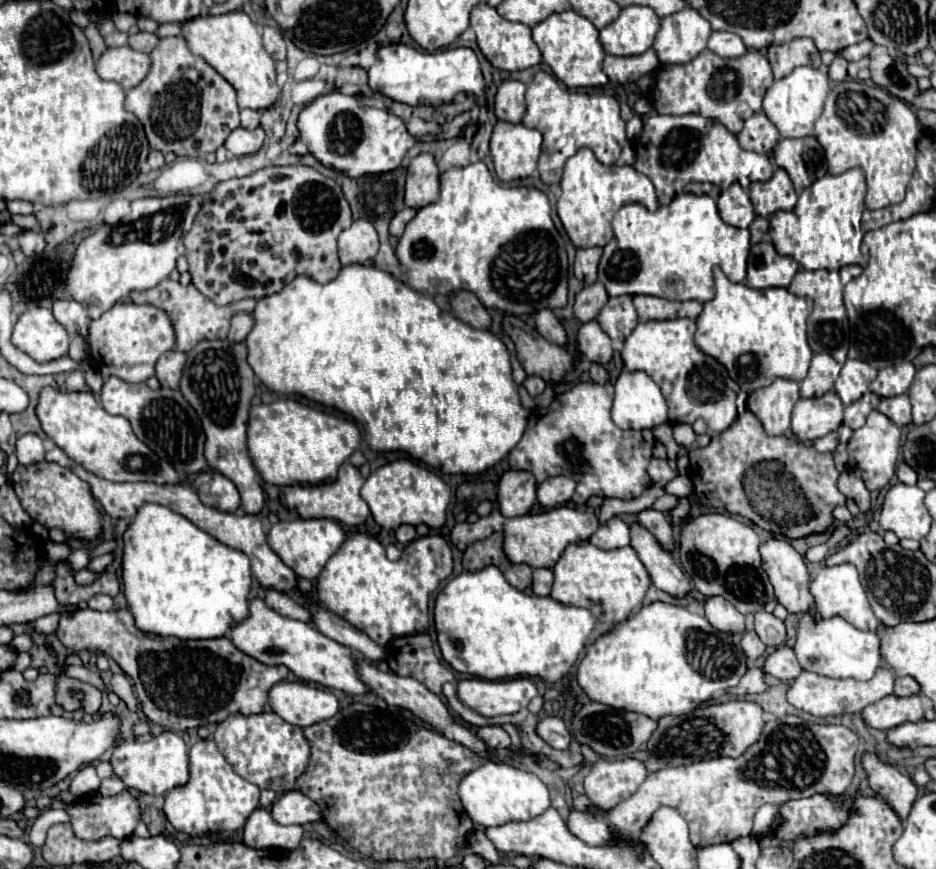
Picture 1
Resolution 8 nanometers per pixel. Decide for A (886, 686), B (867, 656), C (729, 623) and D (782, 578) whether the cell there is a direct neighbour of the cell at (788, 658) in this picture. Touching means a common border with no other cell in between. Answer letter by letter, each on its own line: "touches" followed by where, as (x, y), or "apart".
A: touches (796, 677)
B: touches (797, 659)
C: apart
D: apart

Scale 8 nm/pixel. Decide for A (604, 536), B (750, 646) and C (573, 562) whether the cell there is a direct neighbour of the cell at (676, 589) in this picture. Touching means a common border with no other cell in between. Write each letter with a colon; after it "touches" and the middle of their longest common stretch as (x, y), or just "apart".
A: touches (629, 533)
B: apart
C: touches (641, 562)

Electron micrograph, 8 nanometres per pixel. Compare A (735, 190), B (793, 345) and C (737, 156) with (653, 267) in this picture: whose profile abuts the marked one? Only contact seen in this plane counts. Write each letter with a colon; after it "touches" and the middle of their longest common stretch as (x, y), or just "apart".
A: touches (724, 220)
B: touches (713, 280)
C: touches (672, 199)

